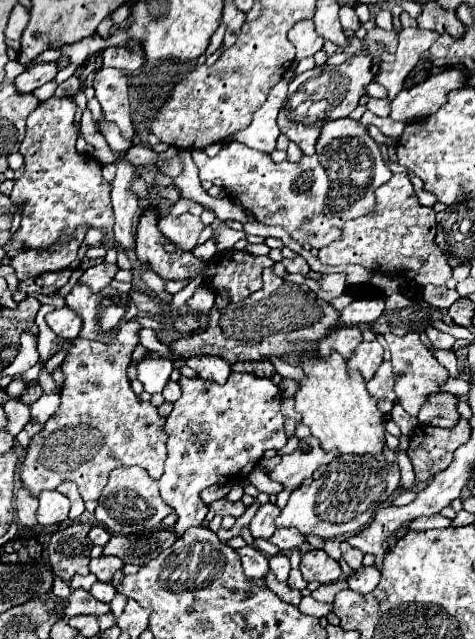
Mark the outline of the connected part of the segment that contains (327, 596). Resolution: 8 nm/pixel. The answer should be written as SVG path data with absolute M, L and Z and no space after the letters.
M347 579L338 580L338 582L332 582L332 584L322 584L322 586L318 586L312 596L314 596L316 600L322 600L322 602L332 602L334 596L336 596L336 592L345 589L348 589Z

